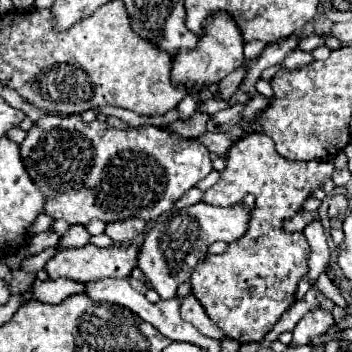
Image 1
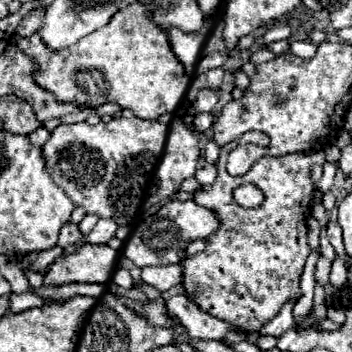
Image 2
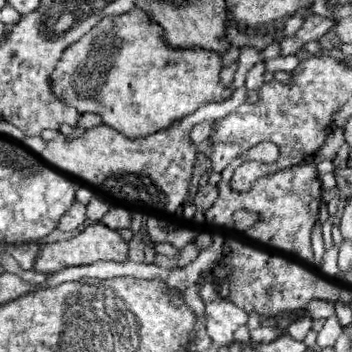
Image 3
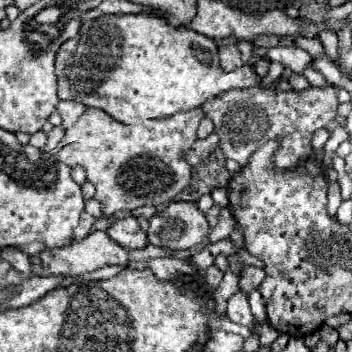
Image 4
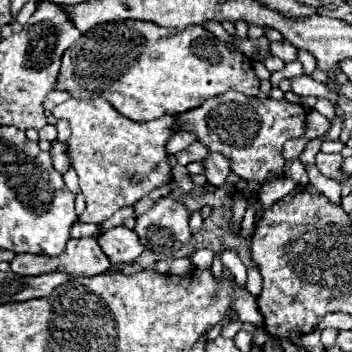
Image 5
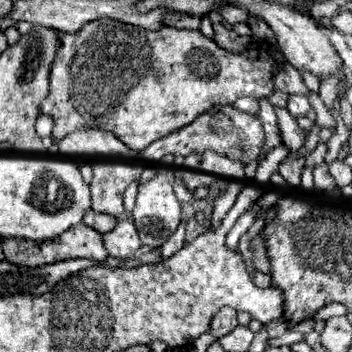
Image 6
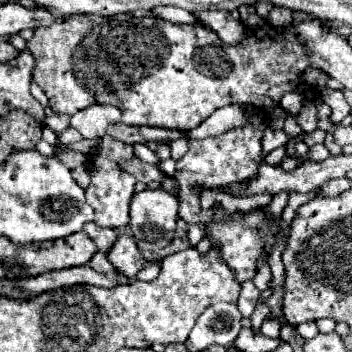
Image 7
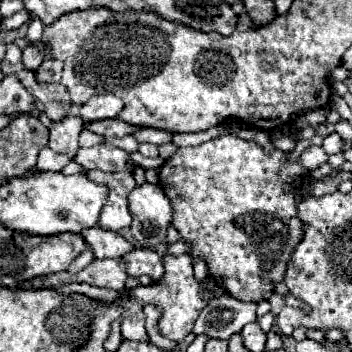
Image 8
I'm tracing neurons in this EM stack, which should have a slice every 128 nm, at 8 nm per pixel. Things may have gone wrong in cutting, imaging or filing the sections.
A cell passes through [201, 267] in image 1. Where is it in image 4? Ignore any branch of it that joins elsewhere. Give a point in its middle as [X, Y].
[314, 268]

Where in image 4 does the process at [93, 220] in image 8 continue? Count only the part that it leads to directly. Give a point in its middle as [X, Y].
[8, 189]

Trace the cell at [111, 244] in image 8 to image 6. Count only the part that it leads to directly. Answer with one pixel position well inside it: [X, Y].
[104, 223]

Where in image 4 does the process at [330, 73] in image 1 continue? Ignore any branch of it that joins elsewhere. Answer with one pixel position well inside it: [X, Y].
[244, 119]

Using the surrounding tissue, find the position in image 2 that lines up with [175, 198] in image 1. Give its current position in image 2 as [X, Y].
[163, 194]

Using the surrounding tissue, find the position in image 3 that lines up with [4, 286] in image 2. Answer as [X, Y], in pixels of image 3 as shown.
[2, 273]

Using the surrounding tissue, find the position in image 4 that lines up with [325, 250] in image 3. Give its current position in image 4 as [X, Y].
[339, 230]

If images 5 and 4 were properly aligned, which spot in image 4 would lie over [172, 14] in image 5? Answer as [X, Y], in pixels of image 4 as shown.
[162, 16]

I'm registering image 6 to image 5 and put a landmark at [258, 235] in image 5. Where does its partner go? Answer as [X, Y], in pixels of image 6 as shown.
[259, 219]

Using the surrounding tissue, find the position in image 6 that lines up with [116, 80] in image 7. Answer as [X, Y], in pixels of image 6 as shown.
[112, 100]

